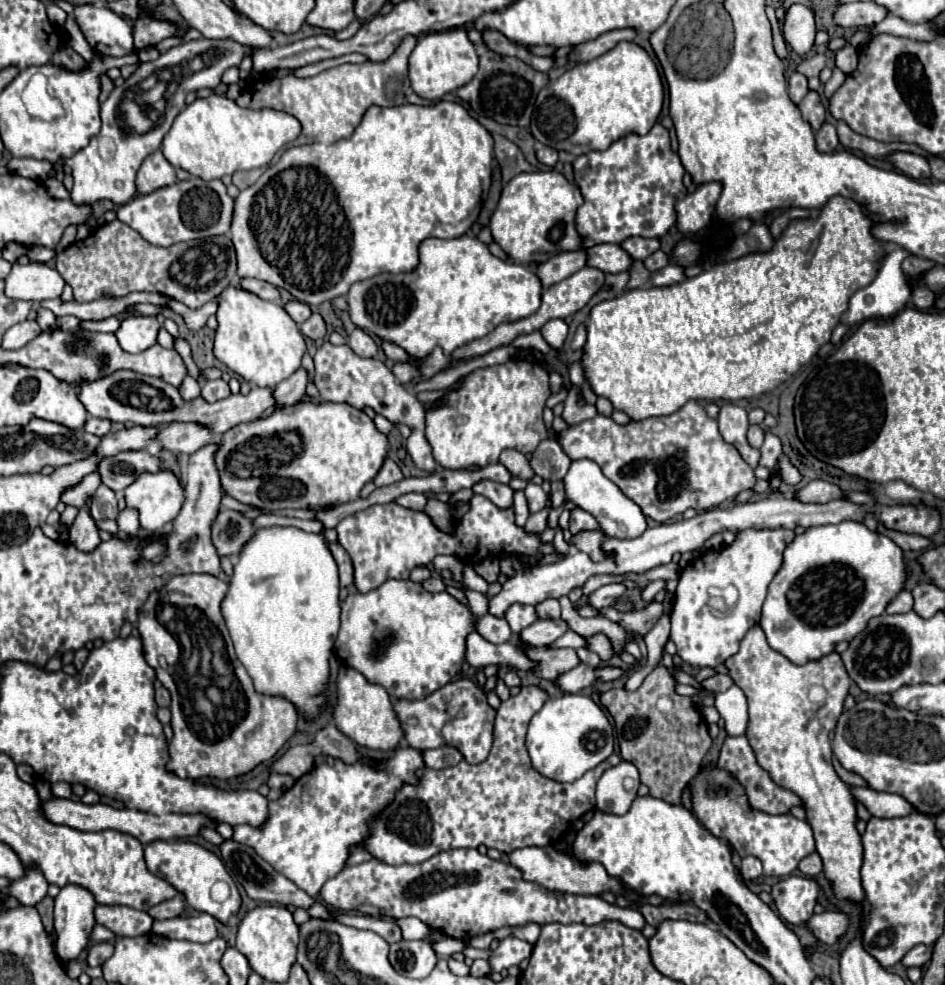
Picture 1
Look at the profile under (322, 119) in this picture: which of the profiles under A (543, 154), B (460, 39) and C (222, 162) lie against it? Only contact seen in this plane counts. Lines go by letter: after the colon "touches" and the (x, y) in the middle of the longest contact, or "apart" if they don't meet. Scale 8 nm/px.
A: apart
B: touches (407, 64)
C: touches (280, 111)

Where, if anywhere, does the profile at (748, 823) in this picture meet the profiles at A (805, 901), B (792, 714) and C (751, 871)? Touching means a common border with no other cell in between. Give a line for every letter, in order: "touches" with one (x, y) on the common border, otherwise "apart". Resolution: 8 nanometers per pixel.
A: touches (787, 876)
B: touches (812, 832)
C: touches (758, 859)

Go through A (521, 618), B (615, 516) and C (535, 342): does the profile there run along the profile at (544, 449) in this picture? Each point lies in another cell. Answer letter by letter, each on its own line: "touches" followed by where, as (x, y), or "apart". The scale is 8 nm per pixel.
A: apart
B: touches (567, 471)
C: apart

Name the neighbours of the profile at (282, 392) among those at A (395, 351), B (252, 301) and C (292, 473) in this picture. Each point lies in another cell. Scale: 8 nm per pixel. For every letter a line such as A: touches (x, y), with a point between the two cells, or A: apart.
A: apart
B: touches (287, 377)
C: touches (288, 405)

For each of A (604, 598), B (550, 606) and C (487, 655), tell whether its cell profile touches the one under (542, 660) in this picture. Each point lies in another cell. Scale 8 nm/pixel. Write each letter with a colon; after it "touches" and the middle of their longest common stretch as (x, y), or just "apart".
A: apart
B: apart
C: touches (531, 660)

